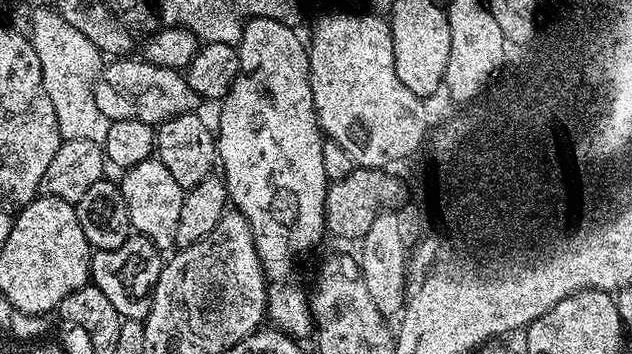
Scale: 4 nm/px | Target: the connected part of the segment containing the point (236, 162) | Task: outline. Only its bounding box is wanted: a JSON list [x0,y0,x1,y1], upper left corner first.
[218,16,330,338]

